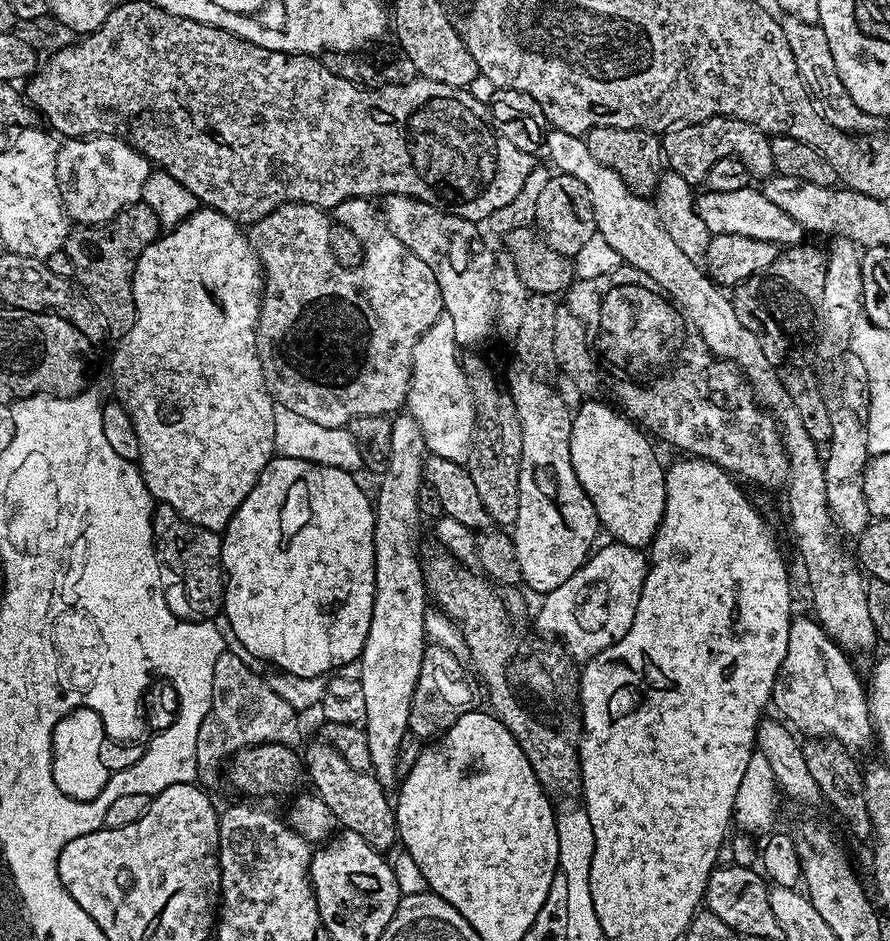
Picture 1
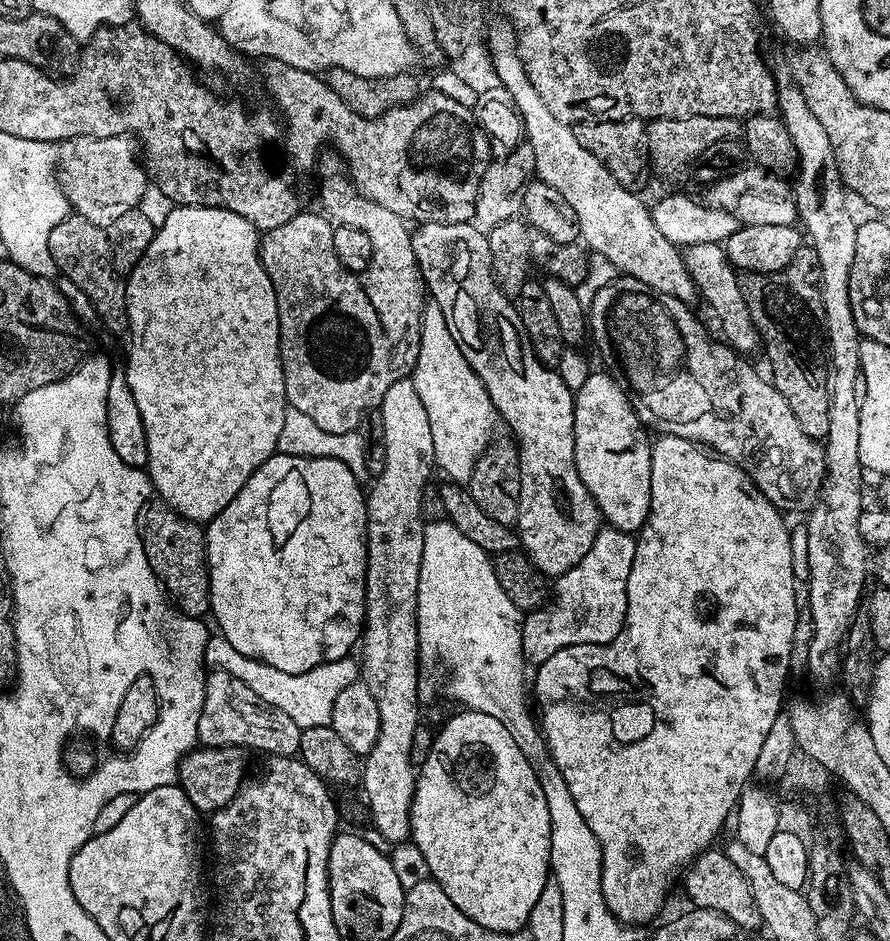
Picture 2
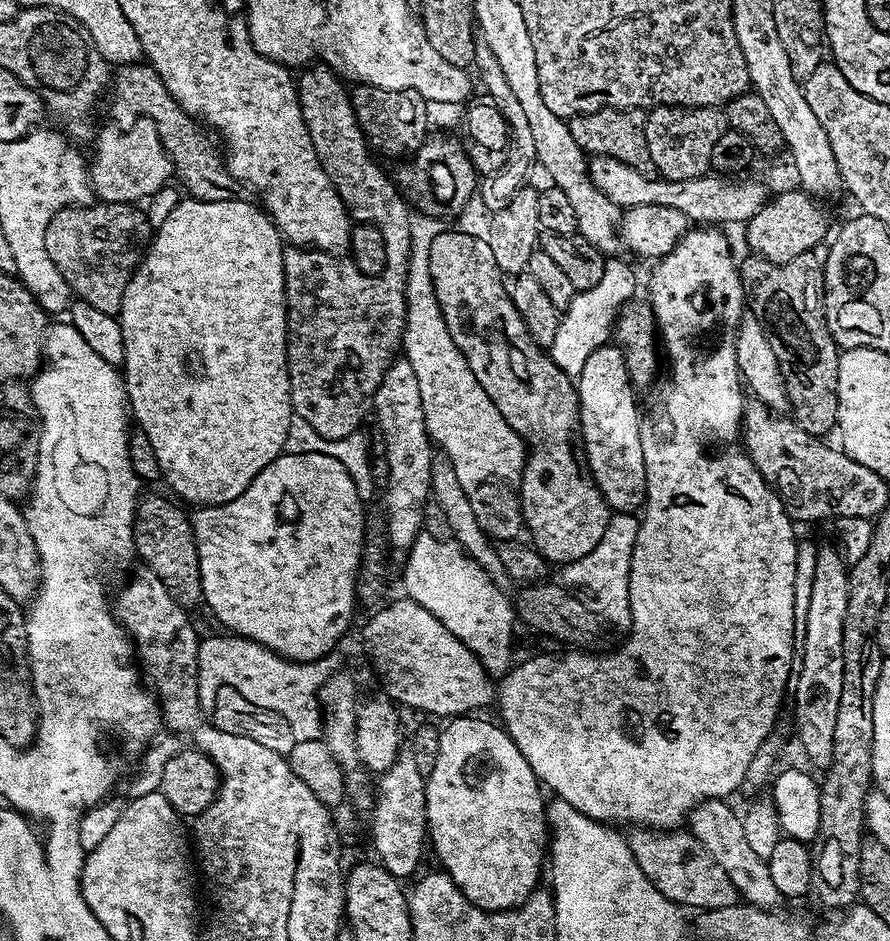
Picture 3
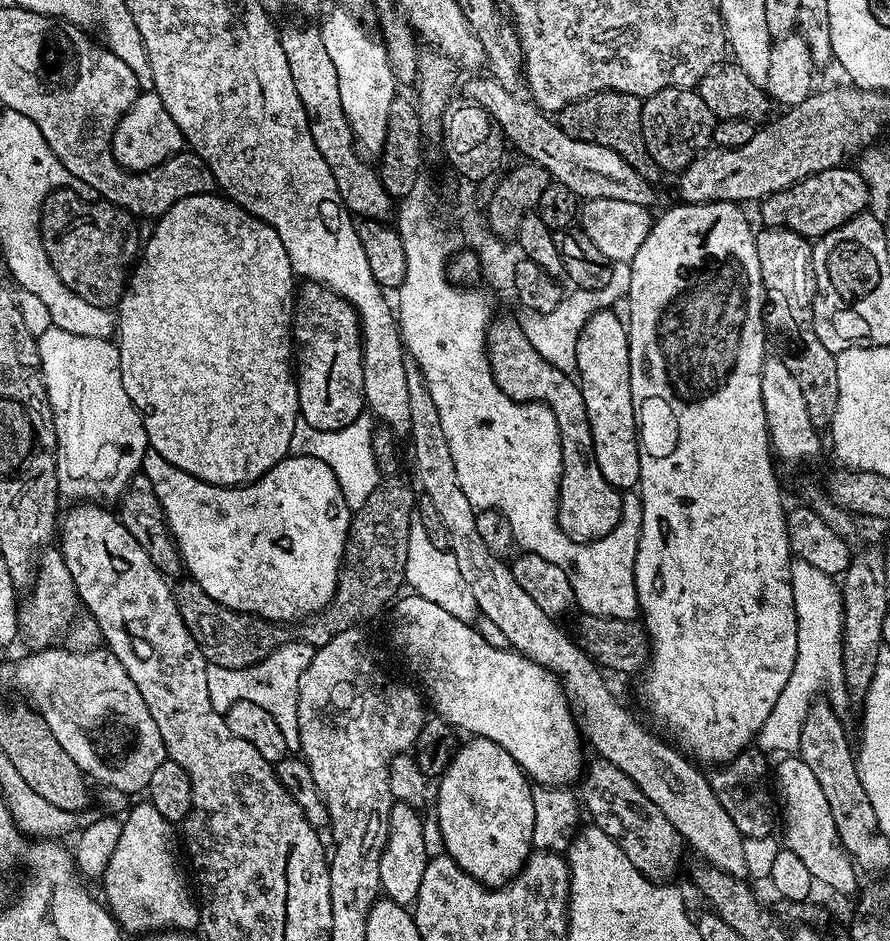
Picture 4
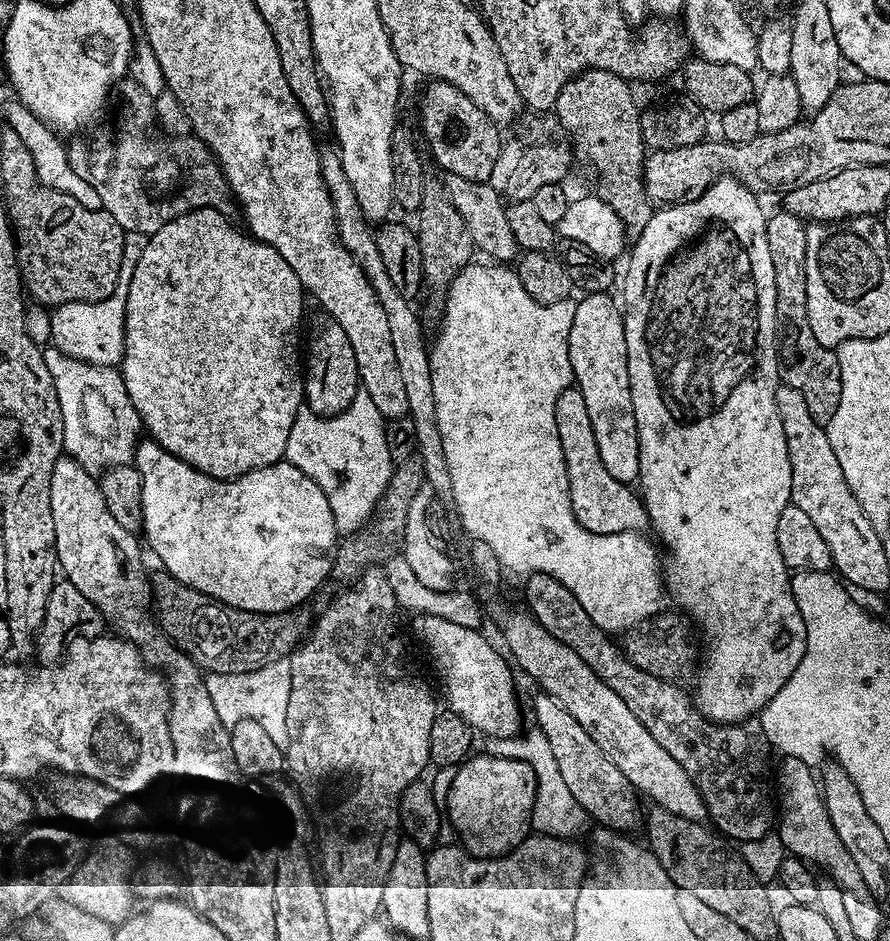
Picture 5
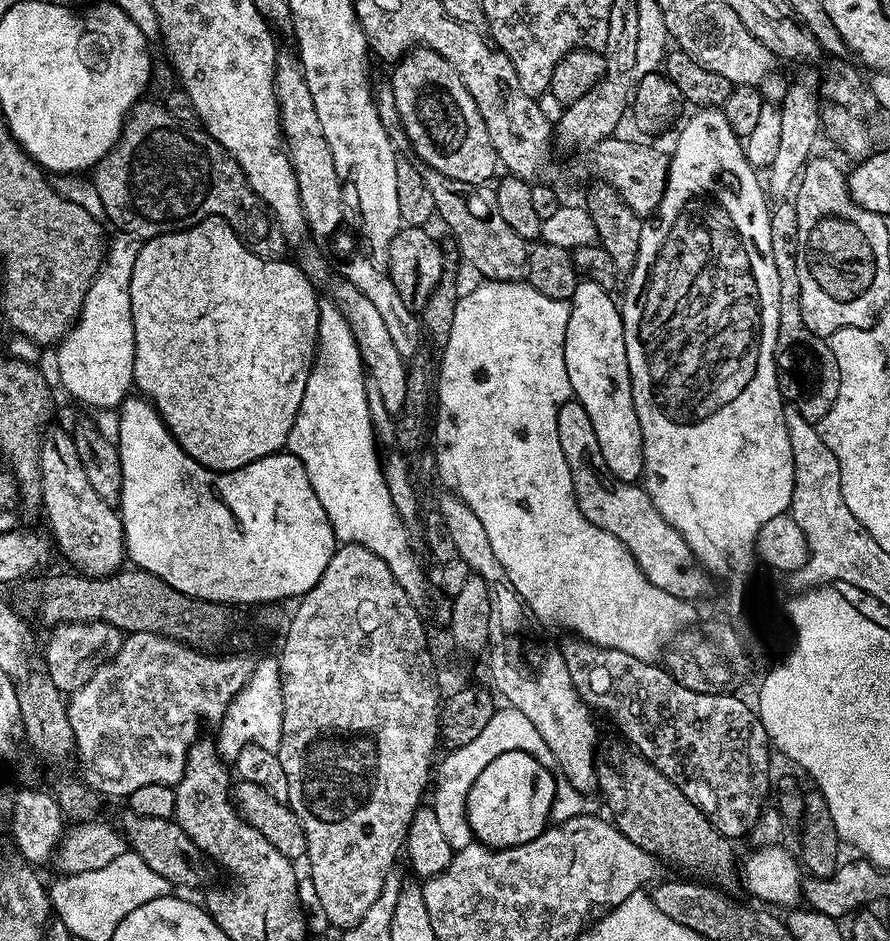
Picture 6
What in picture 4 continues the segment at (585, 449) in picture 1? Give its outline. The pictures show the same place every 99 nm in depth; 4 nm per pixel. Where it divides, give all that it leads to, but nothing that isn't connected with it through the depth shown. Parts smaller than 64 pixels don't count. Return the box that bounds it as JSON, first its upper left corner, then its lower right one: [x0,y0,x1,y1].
[575,310,640,490]

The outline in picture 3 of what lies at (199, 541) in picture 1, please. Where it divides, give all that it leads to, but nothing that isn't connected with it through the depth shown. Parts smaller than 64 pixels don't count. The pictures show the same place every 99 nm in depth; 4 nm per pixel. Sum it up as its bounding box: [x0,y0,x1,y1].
[132,495,204,610]

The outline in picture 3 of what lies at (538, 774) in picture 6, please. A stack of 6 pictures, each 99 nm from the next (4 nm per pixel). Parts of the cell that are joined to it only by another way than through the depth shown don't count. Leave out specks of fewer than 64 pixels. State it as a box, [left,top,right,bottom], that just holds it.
[424,714,550,912]

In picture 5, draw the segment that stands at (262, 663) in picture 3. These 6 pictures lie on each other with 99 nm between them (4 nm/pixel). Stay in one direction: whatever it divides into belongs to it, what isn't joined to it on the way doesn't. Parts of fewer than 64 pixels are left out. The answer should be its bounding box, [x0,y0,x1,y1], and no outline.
[206,659,291,746]

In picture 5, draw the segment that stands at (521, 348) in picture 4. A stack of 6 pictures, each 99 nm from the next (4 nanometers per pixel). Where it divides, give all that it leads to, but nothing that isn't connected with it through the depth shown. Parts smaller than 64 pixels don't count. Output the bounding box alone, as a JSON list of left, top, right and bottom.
[556,386,649,534]

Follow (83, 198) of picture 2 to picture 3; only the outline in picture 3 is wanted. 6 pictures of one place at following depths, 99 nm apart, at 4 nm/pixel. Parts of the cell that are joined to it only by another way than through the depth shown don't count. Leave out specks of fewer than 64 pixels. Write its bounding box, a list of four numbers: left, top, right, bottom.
[89,117,170,204]

